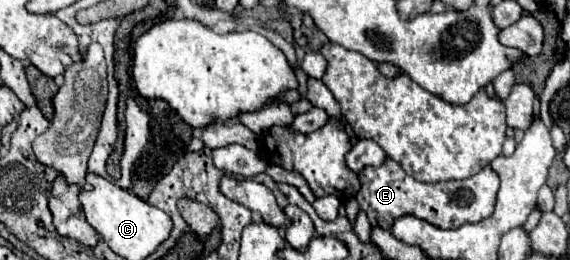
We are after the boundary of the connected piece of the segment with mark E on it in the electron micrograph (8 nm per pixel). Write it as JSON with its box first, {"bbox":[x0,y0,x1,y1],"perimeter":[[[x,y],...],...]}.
{"bbox":[356,160,500,230],"perimeter":[[[386,160],[382,166],[366,166],[362,172],[358,172],[360,178],[360,192],[356,194],[360,208],[368,214],[368,220],[372,226],[390,230],[392,222],[400,216],[412,214],[420,220],[426,220],[438,228],[458,228],[464,222],[480,222],[488,218],[494,212],[496,204],[496,192],[500,186],[498,174],[486,166],[482,172],[458,180],[458,182],[436,182],[436,184],[424,184],[408,176],[400,164],[394,160]]]}

